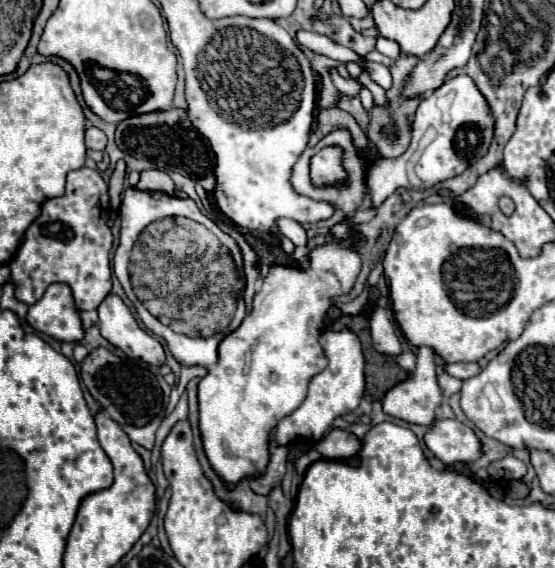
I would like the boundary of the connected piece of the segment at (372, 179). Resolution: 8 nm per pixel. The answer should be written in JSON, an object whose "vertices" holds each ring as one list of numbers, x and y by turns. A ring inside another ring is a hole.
{"vertices":[[470,76,448,78,444,86,426,96,414,118,412,142,408,150,398,158,380,158,368,168,368,194,372,200,372,208,380,208,380,204,396,190,396,188,414,188,424,190,434,184,452,178,466,170,466,166,474,164,482,154,486,154,494,134,494,118,490,118,486,100,480,90,474,86]]}

